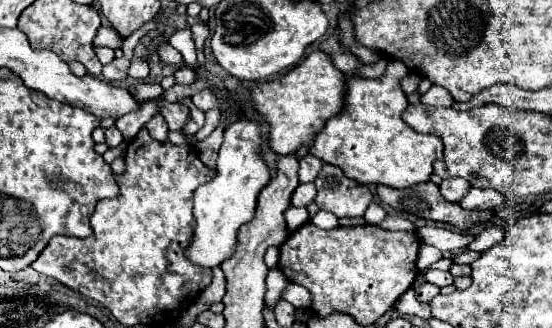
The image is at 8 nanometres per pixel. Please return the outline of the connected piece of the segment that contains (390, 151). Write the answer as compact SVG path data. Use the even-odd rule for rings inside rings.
M391 60L381 78L347 78L345 106L337 116L325 122L325 128L311 144L309 154L339 166L347 178L353 178L363 186L383 184L401 190L427 182L433 174L433 162L443 158L443 142L437 136L415 132L401 120L407 98L399 80L407 74L409 70L403 62Z

